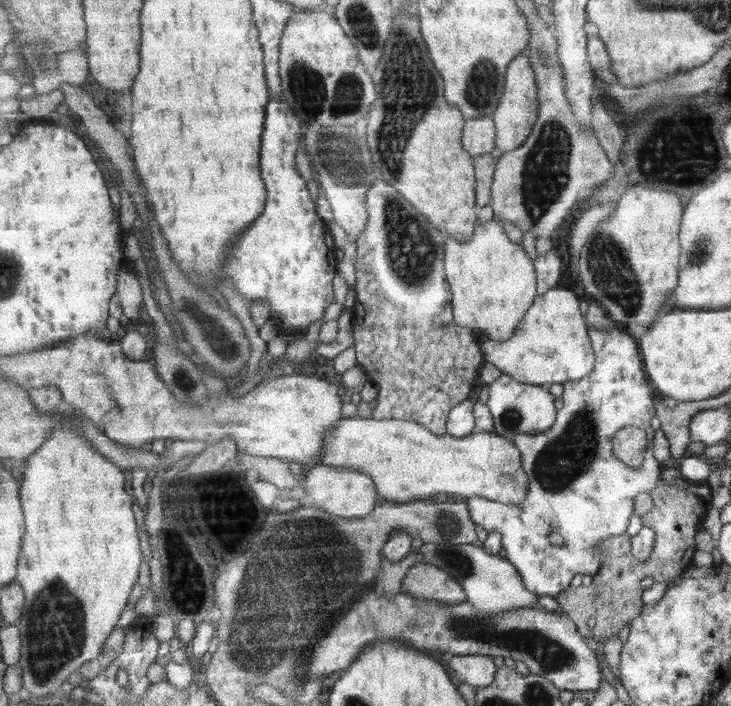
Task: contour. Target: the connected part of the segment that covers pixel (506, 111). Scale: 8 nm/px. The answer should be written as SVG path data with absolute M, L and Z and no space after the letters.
M525 52L514 58L508 66L506 89L501 97L499 108L493 118L498 130L496 149L502 154L517 150L532 133L536 120L540 116L540 87L536 70L533 68L529 55Z

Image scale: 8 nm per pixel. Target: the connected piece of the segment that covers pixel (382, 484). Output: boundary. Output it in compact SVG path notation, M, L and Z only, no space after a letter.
M353 416L342 418L335 430L326 434L322 452L320 464L346 467L371 475L379 496L396 503L410 503L445 493L448 497L452 494L459 494L467 499L481 496L498 503L521 504L530 491L530 479L524 470L522 452L518 445L495 432L475 430L469 436L457 438L448 432L443 436L435 434L415 421Z

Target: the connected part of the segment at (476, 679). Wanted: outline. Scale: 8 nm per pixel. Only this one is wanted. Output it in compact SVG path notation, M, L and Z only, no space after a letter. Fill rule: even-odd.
M482 654L453 655L449 666L457 672L463 682L476 687L493 685L498 670L493 657Z

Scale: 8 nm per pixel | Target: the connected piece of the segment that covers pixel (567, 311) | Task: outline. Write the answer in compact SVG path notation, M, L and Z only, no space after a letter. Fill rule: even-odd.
M552 288L538 295L525 315L517 333L509 341L481 338L484 360L491 362L502 373L510 374L519 382L535 386L563 384L581 380L592 372L595 355L589 342L589 326L581 312L580 300L565 288Z

